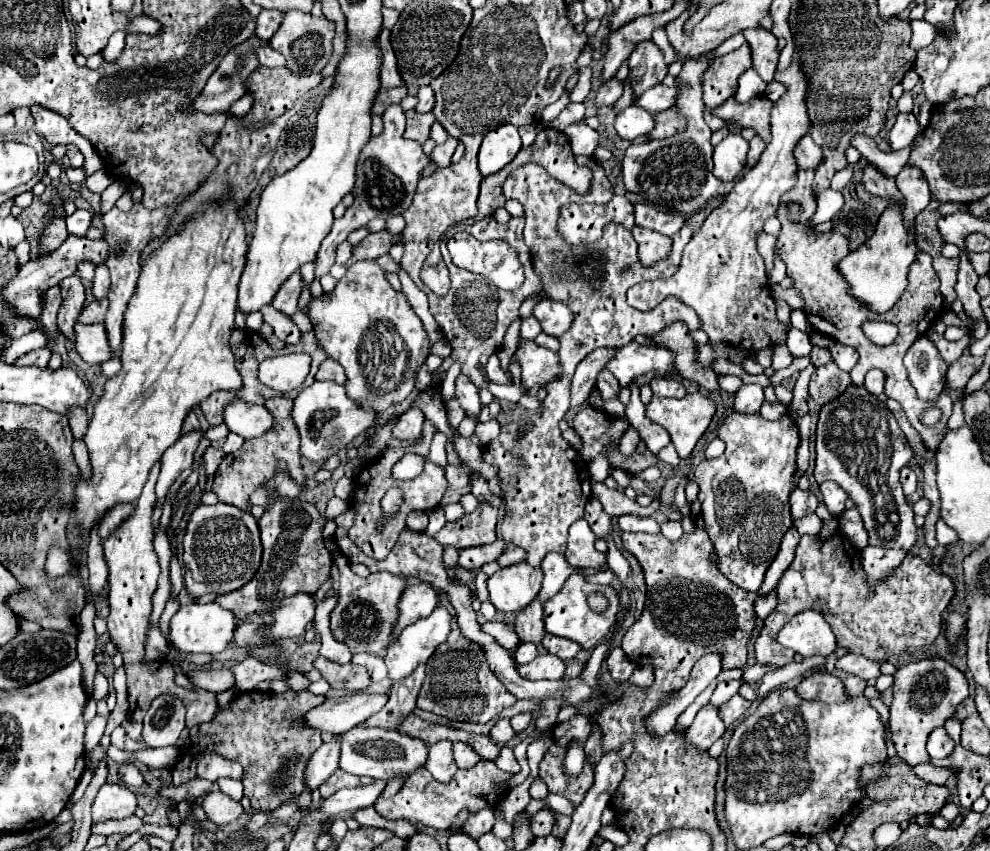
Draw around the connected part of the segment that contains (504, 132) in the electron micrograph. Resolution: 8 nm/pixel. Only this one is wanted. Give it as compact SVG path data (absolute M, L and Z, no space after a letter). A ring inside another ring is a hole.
M504 124L502 128L488 132L478 152L478 166L482 176L500 172L506 164L514 160L520 148L522 148L522 142L520 142L516 126Z

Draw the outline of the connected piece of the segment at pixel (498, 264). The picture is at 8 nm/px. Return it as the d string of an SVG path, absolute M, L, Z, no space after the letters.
M456 232L450 240L448 240L448 250L452 256L452 262L458 268L470 270L470 272L478 272L482 276L486 276L492 284L496 284L502 290L518 290L524 282L524 268L520 266L520 260L516 258L516 252L512 252L510 244L504 240L488 240L488 242L480 242L478 238L470 236L468 232Z

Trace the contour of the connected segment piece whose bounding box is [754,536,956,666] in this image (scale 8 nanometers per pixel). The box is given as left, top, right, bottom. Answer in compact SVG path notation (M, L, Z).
M802 536L796 548L796 558L784 572L776 592L778 606L764 620L764 628L754 644L754 652L760 664L778 666L792 662L794 652L784 650L784 646L776 642L776 634L782 630L788 618L800 610L812 608L824 612L838 638L838 646L844 646L854 654L864 654L870 660L884 662L904 652L930 646L940 632L942 612L956 596L956 588L950 576L936 572L922 558L912 554L904 558L904 564L900 564L888 580L876 586L874 594L868 594L866 574L860 564L860 550L854 546L850 550L844 536L842 540L834 536L826 542L820 542L818 536Z

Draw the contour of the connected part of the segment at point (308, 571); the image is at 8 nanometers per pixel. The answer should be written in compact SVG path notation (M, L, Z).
M280 498L264 512L264 516L258 520L258 526L264 548L260 570L240 590L216 598L222 608L228 608L236 614L238 622L244 622L244 618L252 614L272 610L276 602L282 602L292 594L316 594L318 588L328 580L332 568L332 554L322 544L324 518L312 504Z

